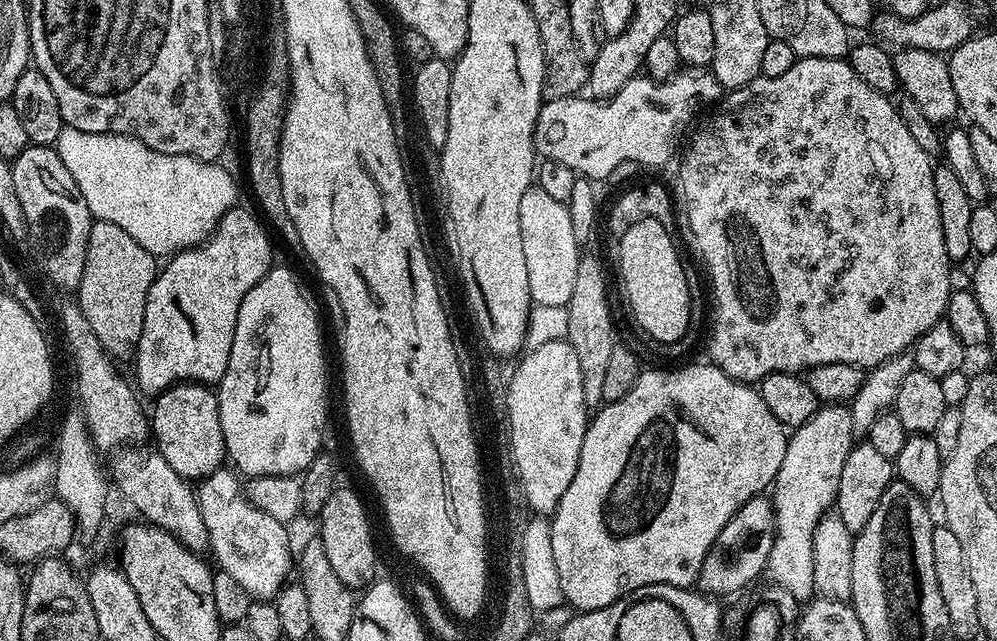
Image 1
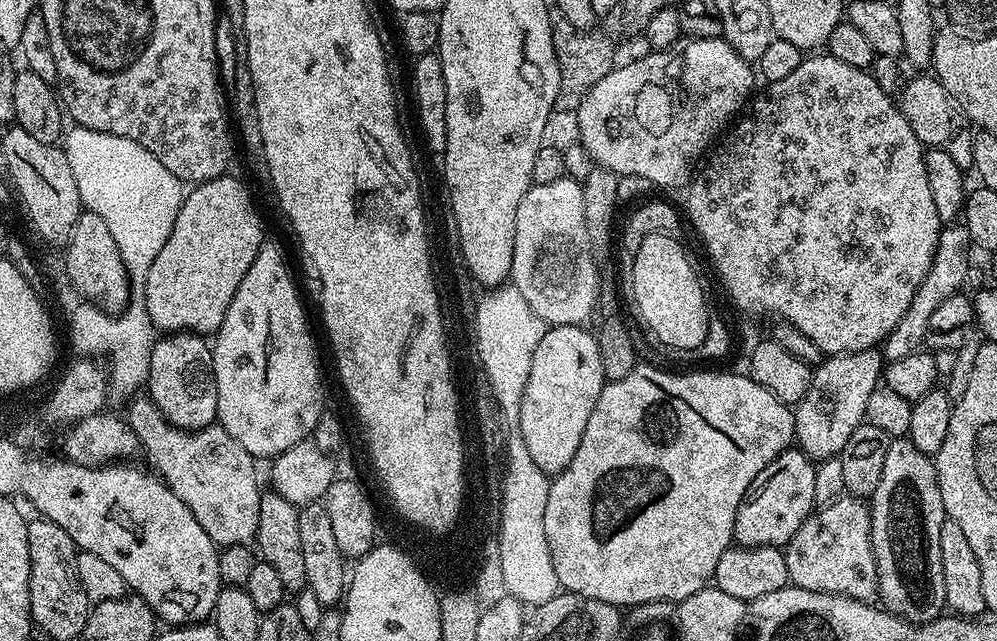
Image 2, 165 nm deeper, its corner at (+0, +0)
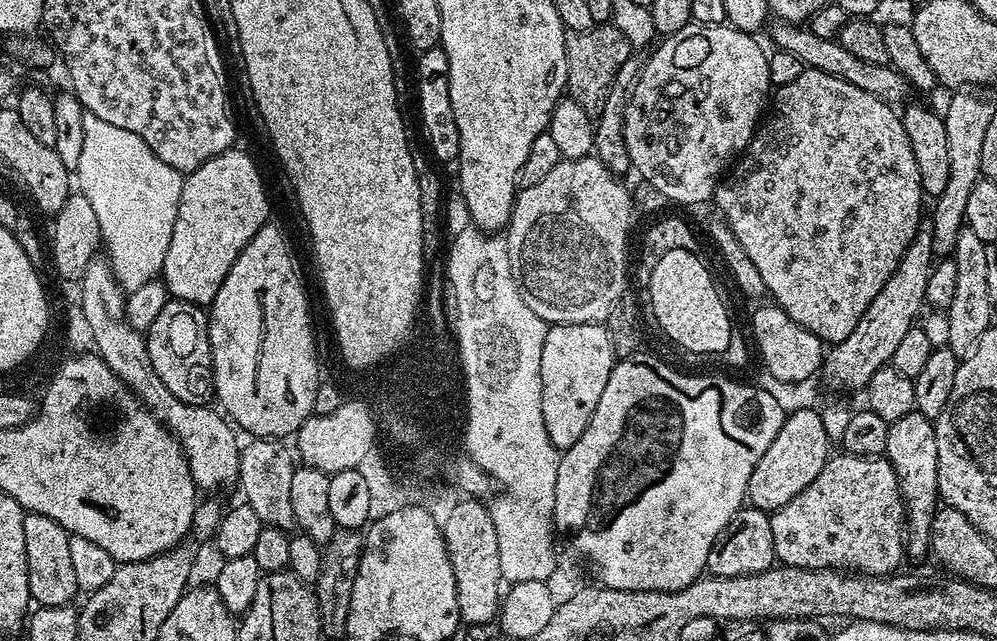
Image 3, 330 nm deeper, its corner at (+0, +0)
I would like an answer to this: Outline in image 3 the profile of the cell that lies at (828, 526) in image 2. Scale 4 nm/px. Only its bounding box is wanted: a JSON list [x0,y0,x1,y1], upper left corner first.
[770,454,906,576]

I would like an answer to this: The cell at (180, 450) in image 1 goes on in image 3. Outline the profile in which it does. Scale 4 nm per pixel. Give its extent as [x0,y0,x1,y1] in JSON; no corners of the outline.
[146,298,216,405]

